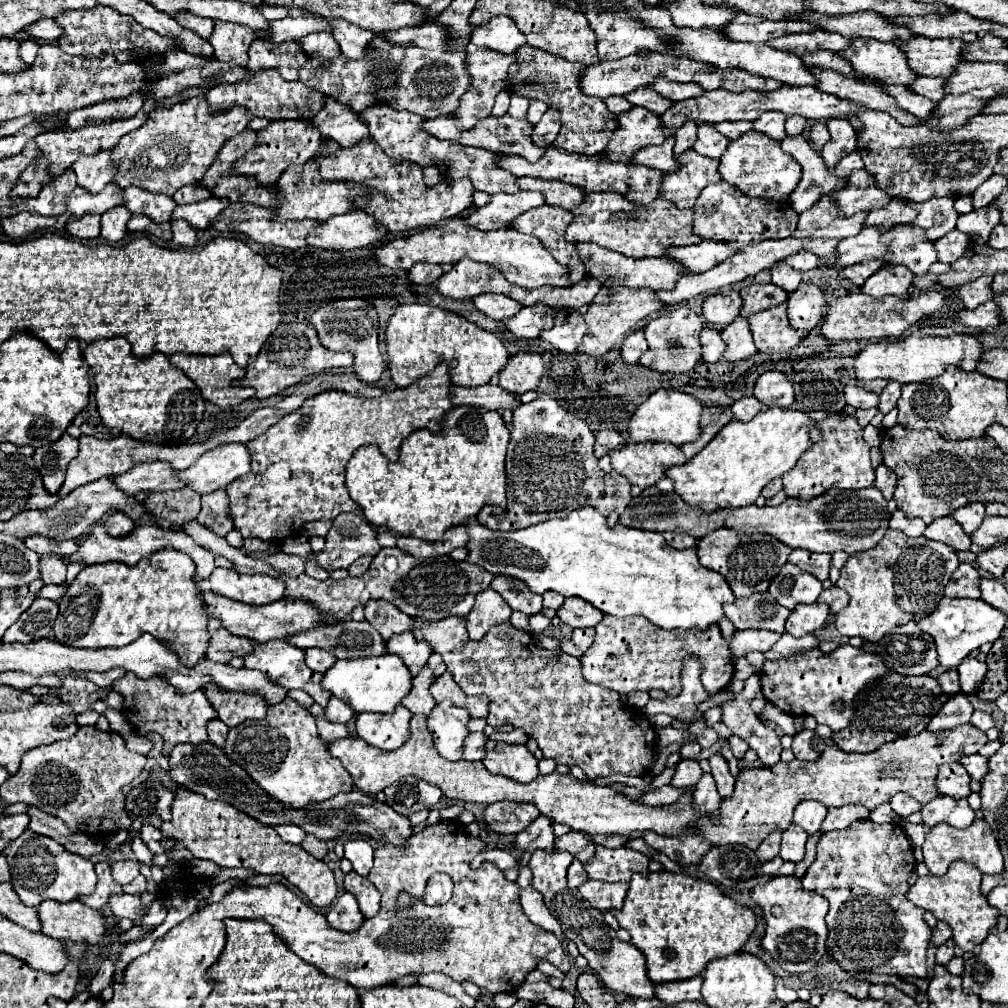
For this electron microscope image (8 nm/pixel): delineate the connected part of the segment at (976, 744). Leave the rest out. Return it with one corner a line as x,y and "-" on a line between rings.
962,724
954,730
924,730
916,736
904,736
868,754
844,752
838,746
826,746
814,762
792,760
764,768
744,768
736,778
734,796
724,798
714,816
702,818
702,834
716,846
732,842
758,850
770,832
786,832
792,824
796,804
804,800
820,800
826,808
860,802
872,810
882,802
890,802
894,794
904,792
920,804
928,804
936,796
938,768
944,762
958,762
962,756
976,754
986,742
988,738
982,730
972,724

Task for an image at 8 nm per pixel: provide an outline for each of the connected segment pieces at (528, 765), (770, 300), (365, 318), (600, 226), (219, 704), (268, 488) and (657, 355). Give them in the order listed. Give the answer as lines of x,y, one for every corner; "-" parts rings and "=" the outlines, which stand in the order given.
486,740
486,756
482,762
488,772
512,778
516,782
532,782
538,776
538,760
526,746
=
774,284
746,286
744,290
740,290
740,296
744,298
744,308
742,308
744,318
750,318
756,312
762,312
766,308
778,306
788,300
788,292
784,292
782,288
778,288
=
352,298
338,300
322,306
312,314
312,326
318,332
320,344
334,352
352,352
354,354
354,374
366,382
374,384
380,380
384,370
384,356
378,348
378,316
374,306
368,300
=
592,192
572,210
572,224
566,228
564,238
568,242
596,242
604,248
610,246
630,258
660,258
668,248
700,242
692,232
692,214
692,210
678,210
676,204
662,198
656,198
648,206
638,206
632,202
628,204
628,200
616,192
=
208,684
204,688
208,702
218,712
218,718
226,726
238,726
246,720
262,720
266,716
268,704
264,698
256,694
244,694
244,692
224,692
216,688
214,684
=
438,364
428,376
422,376
408,388
390,390
376,400
354,398
340,390
308,398
296,412
248,442
252,470
226,488
234,528
244,538
284,542
310,520
334,520
342,512
354,512
358,504
350,498
344,484
344,468
354,450
364,444
376,444
388,460
396,462
402,438
418,428
438,430
442,416
450,408
446,364
=
678,306
672,312
654,318
648,322
648,326
644,328
646,332
646,340
648,340
648,350
642,354
640,364
656,370
656,372
688,372
692,370
700,358
700,332
704,328
704,320
690,308
690,306

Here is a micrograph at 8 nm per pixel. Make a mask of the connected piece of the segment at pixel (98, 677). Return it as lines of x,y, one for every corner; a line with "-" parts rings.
114,668
114,670
108,670
108,672
102,672
102,674
96,674
96,672
58,672
60,678
68,678
68,676
80,676
80,678
88,678
92,680
96,686
102,686
102,688
110,688
114,680
122,678
126,674
126,670
122,668

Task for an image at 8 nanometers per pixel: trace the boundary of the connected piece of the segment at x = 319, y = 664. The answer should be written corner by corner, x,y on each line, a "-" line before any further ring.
308,648
306,650
306,664
314,672
324,674
334,662
336,662
336,658
328,650
322,650
322,648

